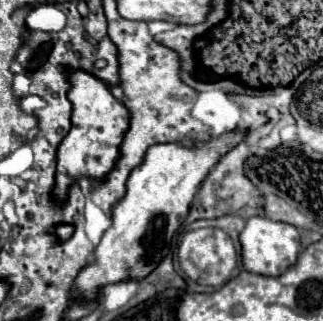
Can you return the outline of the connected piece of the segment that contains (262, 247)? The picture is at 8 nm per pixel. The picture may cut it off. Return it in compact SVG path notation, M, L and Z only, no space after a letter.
M249 217L245 223L245 229L239 235L241 241L241 263L249 273L263 275L263 277L279 277L283 275L291 265L295 265L299 251L301 251L301 233L297 227L271 221L267 217Z

